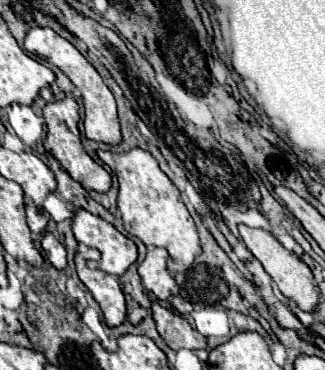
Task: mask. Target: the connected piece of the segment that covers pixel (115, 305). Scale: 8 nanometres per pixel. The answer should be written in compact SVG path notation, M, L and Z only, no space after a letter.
M80 245L78 253L76 253L78 277L86 285L86 289L92 293L96 303L100 305L108 327L118 327L126 321L126 315L128 315L124 291L120 287L120 281L116 277L104 273L98 267L98 261L92 259L92 255L100 255L100 253L96 249Z

